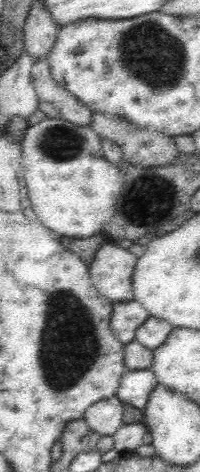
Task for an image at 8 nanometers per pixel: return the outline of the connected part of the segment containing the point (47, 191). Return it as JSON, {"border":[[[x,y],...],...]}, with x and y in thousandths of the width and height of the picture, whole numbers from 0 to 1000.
{"border":[[[235,248],[120,280],[110,354],[120,383],[185,464],[290,502],[445,504],[515,492],[580,453],[615,375],[585,352],[535,343],[505,314],[505,288],[450,265],[390,265],[320,250]]]}

